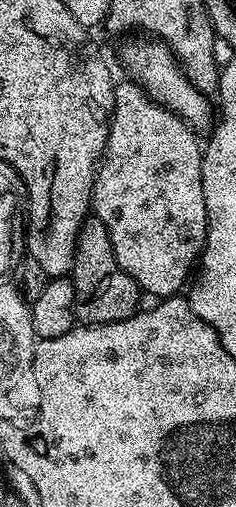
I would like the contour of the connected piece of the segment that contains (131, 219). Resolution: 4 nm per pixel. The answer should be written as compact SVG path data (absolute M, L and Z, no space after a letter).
M130 79L120 80L116 84L111 130L103 159L95 170L91 209L109 231L117 263L121 263L123 270L138 283L140 290L153 292L164 299L180 292L187 272L189 277L193 266L200 260L203 246L207 244L203 149L195 137L196 130L175 113L170 113L164 105L151 100L140 85Z

